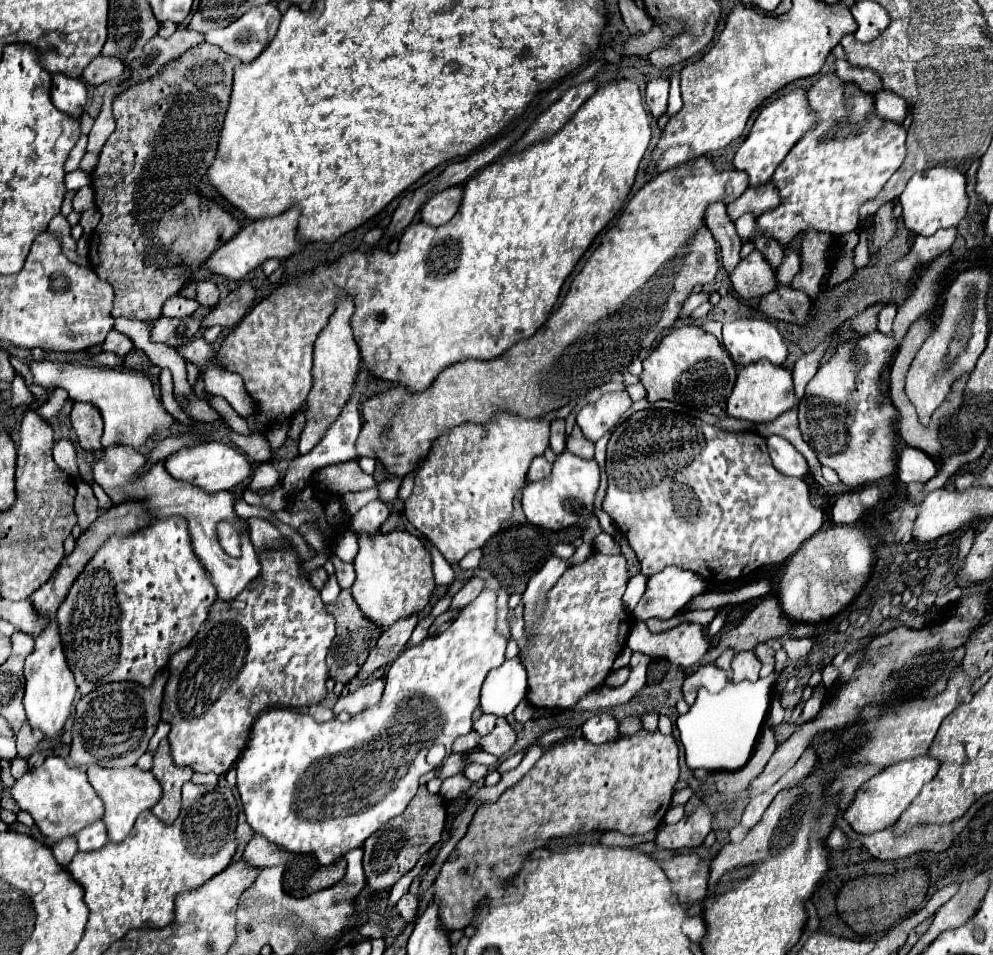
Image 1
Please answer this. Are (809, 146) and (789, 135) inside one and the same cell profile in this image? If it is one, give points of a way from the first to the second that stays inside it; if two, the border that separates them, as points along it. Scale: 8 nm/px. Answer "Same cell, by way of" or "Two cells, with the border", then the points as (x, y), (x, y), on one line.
Two cells, with the border (782, 163), (786, 155), (790, 154), (794, 145), (797, 145), (798, 141), (801, 141), (802, 137), (806, 136), (806, 133), (816, 130)

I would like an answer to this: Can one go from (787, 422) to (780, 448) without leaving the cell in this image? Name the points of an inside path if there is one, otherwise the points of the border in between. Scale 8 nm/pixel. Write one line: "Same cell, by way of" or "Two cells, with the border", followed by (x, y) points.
Two cells, with the border (767, 438), (770, 435), (779, 435), (791, 441), (796, 446), (796, 449), (806, 457), (810, 473)

